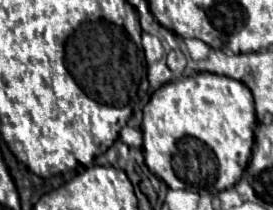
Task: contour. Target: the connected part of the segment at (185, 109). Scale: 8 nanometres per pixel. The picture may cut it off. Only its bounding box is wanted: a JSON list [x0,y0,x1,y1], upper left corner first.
[143,72,257,194]

